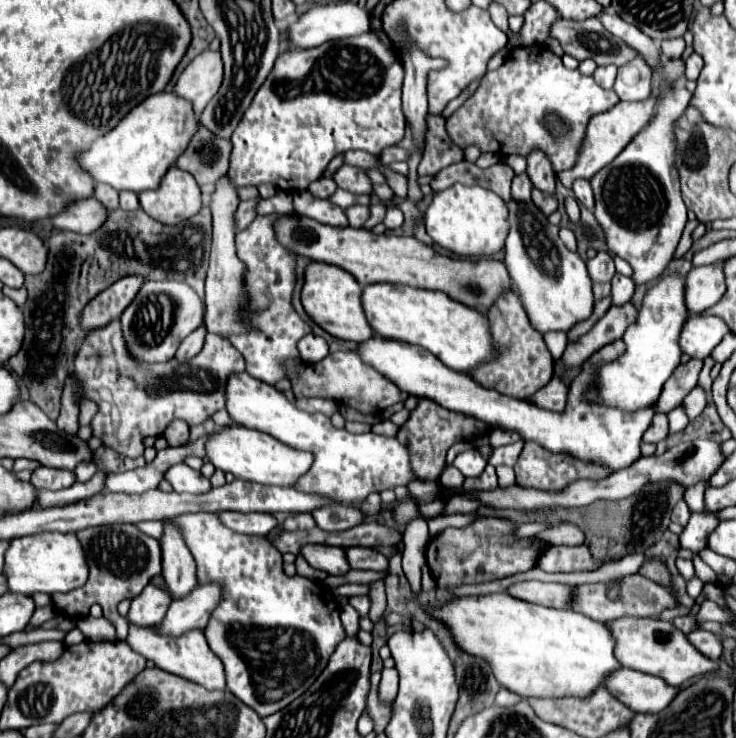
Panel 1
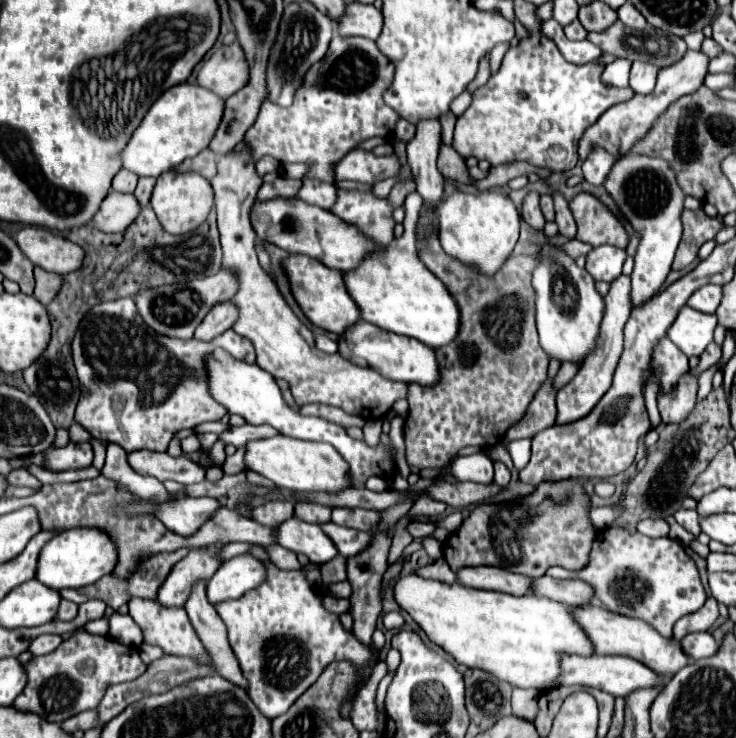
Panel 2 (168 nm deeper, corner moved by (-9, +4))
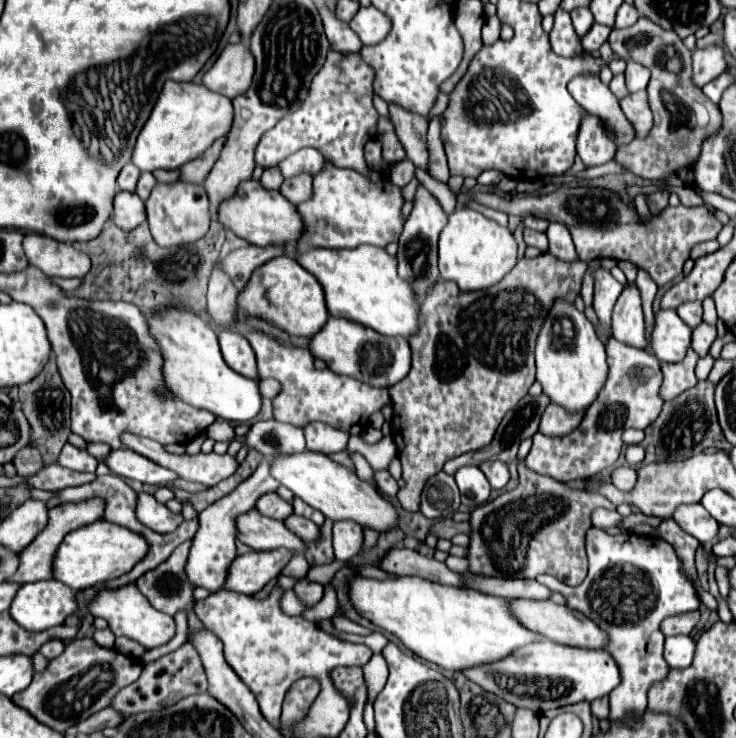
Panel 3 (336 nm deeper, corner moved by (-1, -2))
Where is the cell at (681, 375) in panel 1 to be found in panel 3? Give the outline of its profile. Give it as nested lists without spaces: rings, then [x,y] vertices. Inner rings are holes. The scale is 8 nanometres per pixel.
[[[702,322],[700,326],[694,328],[692,332],[692,348],[696,350],[696,354],[700,358],[708,356],[708,350],[710,350],[710,344],[716,340],[716,328],[714,326],[708,326],[706,322]]]

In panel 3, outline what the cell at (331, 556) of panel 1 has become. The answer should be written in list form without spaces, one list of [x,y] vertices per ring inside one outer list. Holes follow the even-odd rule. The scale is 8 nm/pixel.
[[[250,510],[236,520],[238,540],[258,552],[270,552],[278,548],[292,550],[294,554],[306,554],[308,544],[298,538],[292,530],[286,528],[284,522],[276,522],[274,518],[256,514],[258,510]]]

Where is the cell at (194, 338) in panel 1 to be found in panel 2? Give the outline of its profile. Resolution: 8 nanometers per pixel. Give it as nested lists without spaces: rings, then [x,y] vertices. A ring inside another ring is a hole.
[[[232,300],[226,302],[218,302],[212,306],[212,310],[206,314],[206,318],[202,320],[202,324],[196,328],[194,338],[198,340],[212,340],[216,336],[220,336],[224,330],[232,328],[232,324],[238,320],[238,308]]]

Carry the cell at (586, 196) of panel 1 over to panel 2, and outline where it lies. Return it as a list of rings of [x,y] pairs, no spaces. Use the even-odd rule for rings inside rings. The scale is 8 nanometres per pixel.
[[[594,146],[588,154],[588,158],[584,160],[582,164],[582,170],[584,170],[584,178],[590,182],[590,184],[602,184],[606,180],[606,174],[612,170],[614,162],[618,158],[612,156],[610,152],[606,152],[604,148],[600,146]]]

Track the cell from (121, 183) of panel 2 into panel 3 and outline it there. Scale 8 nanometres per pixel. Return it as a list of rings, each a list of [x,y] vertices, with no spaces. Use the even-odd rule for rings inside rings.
[[[128,162],[128,164],[120,170],[120,174],[118,174],[118,180],[116,180],[118,190],[124,190],[124,192],[134,192],[136,182],[138,182],[138,176],[140,176],[140,170],[138,170],[132,162]]]

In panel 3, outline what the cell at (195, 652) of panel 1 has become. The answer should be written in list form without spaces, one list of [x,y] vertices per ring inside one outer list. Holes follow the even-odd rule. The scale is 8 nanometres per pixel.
[[[128,584],[128,586],[118,588],[118,590],[102,590],[100,596],[94,598],[94,602],[90,606],[90,614],[106,618],[106,622],[110,624],[110,630],[116,636],[128,636],[128,638],[140,642],[148,650],[170,642],[170,638],[176,634],[174,618],[170,614],[154,610],[150,606],[150,602],[138,592],[138,588],[134,584]]]

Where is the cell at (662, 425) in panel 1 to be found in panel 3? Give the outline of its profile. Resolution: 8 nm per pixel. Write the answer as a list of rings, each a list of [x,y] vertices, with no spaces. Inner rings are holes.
[[[690,348],[686,358],[676,364],[666,364],[662,362],[662,374],[664,382],[660,388],[660,398],[664,402],[672,402],[672,398],[680,396],[684,390],[696,386],[696,376],[694,376],[694,366],[698,362],[698,354]]]

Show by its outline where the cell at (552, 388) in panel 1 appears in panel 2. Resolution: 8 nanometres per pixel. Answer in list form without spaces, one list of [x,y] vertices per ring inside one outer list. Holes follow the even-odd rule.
[[[618,276],[610,282],[610,290],[604,296],[604,318],[600,326],[600,338],[596,350],[586,358],[586,362],[580,366],[578,374],[568,382],[558,394],[556,394],[556,424],[570,424],[574,420],[584,418],[590,414],[594,404],[606,394],[606,390],[612,384],[614,368],[618,364],[618,358],[624,348],[624,324],[630,316],[632,302],[630,302],[630,276]]]

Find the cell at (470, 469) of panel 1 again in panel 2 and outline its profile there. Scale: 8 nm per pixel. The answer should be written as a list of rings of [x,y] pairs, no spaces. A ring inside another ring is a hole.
[[[484,454],[458,456],[450,466],[450,474],[460,478],[462,482],[474,482],[474,484],[492,484],[494,482],[492,460]]]

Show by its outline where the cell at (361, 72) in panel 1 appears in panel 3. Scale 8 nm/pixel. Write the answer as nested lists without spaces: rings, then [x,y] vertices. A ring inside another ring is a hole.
[[[330,50],[326,64],[312,80],[308,96],[300,110],[284,116],[260,138],[256,146],[256,162],[264,168],[270,168],[300,148],[316,148],[332,166],[352,168],[376,182],[380,174],[372,172],[364,162],[364,144],[378,134],[378,112],[372,104],[374,76],[376,74],[372,66],[368,66],[358,52],[340,54],[336,50]]]

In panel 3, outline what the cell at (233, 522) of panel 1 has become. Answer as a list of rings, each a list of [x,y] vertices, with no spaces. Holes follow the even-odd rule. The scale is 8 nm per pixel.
[[[276,492],[264,494],[264,496],[256,502],[256,510],[258,510],[262,516],[276,518],[276,520],[286,520],[286,518],[292,514],[292,506],[290,506],[286,500],[282,500]]]

